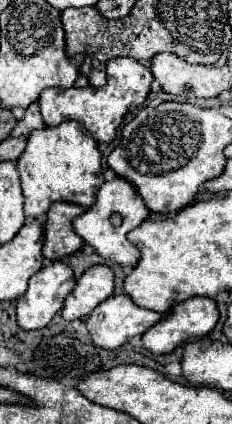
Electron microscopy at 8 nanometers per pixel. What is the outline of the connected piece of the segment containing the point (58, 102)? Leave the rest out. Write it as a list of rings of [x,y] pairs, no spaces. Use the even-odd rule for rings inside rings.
[[[120,56],[120,58],[114,58],[108,62],[108,82],[104,86],[100,86],[100,88],[96,88],[96,86],[50,88],[40,94],[38,104],[40,104],[40,112],[42,112],[46,126],[58,126],[64,120],[78,120],[90,130],[90,134],[98,142],[112,142],[122,118],[132,108],[142,106],[142,102],[146,100],[152,80],[154,80],[154,76],[146,66],[142,66],[134,58]]]

